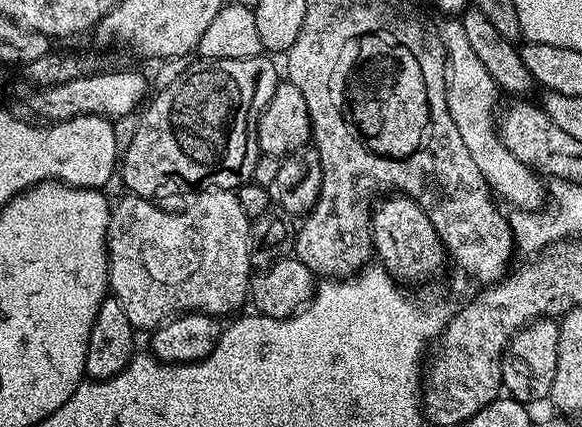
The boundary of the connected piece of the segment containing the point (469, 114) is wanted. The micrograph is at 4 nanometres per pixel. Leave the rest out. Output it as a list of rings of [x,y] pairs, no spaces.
[[[450,16],[445,21],[443,26],[437,27],[437,32],[446,53],[446,99],[452,124],[456,124],[460,131],[460,137],[468,147],[476,168],[484,172],[484,180],[490,185],[491,191],[498,196],[503,194],[513,203],[513,207],[537,210],[544,202],[544,182],[542,186],[541,180],[538,179],[541,177],[504,146],[496,129],[496,107],[499,105],[500,89],[484,68],[484,64],[480,64],[475,50],[468,45],[461,20]]]

